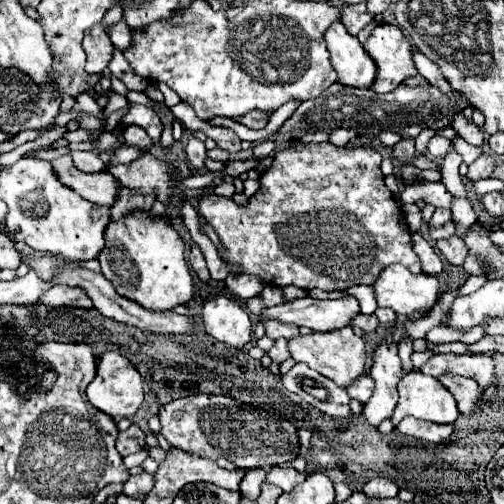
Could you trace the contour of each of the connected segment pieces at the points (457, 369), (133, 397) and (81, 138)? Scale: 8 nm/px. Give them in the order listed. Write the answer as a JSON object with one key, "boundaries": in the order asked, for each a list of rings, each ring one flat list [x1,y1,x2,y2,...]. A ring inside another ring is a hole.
{"boundaries":[[[438,354,432,356,422,368,422,374,428,376,442,376,444,372,452,372,458,376,474,378,480,384,480,394,484,396,486,390,494,384,494,358,490,354]],[[106,352,100,360,98,360,98,372,96,378,90,382,86,396,90,400,90,404,98,410,102,410,104,414,112,416,112,418,130,418,142,404,144,400,144,392,142,392,142,376,138,374,138,370,134,368,134,364,122,356,120,352]],[[77,129,75,131,68,131,65,135,64,138,68,142,90,142,94,139,96,139,96,136,92,136,88,134,85,130,83,129]]]}

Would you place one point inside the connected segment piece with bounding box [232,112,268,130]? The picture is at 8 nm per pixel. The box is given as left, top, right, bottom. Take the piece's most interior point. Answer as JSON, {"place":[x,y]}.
{"place":[252,120]}

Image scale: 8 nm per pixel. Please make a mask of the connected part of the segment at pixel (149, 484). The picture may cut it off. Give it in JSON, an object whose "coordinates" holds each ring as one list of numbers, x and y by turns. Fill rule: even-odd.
{"coordinates":[[140,472,138,476,130,476,124,484,124,494,132,498,144,498,154,488,154,476,148,472]]}

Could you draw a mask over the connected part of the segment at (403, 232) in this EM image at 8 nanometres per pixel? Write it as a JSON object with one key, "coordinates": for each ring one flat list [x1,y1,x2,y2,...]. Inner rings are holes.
{"coordinates":[[328,142,290,146,276,152,272,166,260,176,258,192,248,198,246,206,238,206,232,198,206,194,200,200,198,210,216,230,220,246,224,246,220,258,224,262,238,264,242,274,260,276,272,286,294,284,302,290,320,288,326,292,346,290,356,284,370,286,382,266,396,262,418,274,422,272,420,258,412,250,412,238,404,212,384,184,380,162,382,156,368,146,336,148]]}

